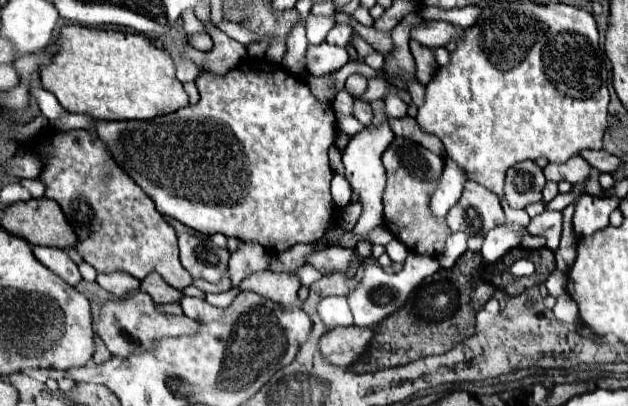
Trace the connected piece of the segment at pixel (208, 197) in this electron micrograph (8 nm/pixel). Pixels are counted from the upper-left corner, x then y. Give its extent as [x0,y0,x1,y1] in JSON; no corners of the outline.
[95,60,337,254]

